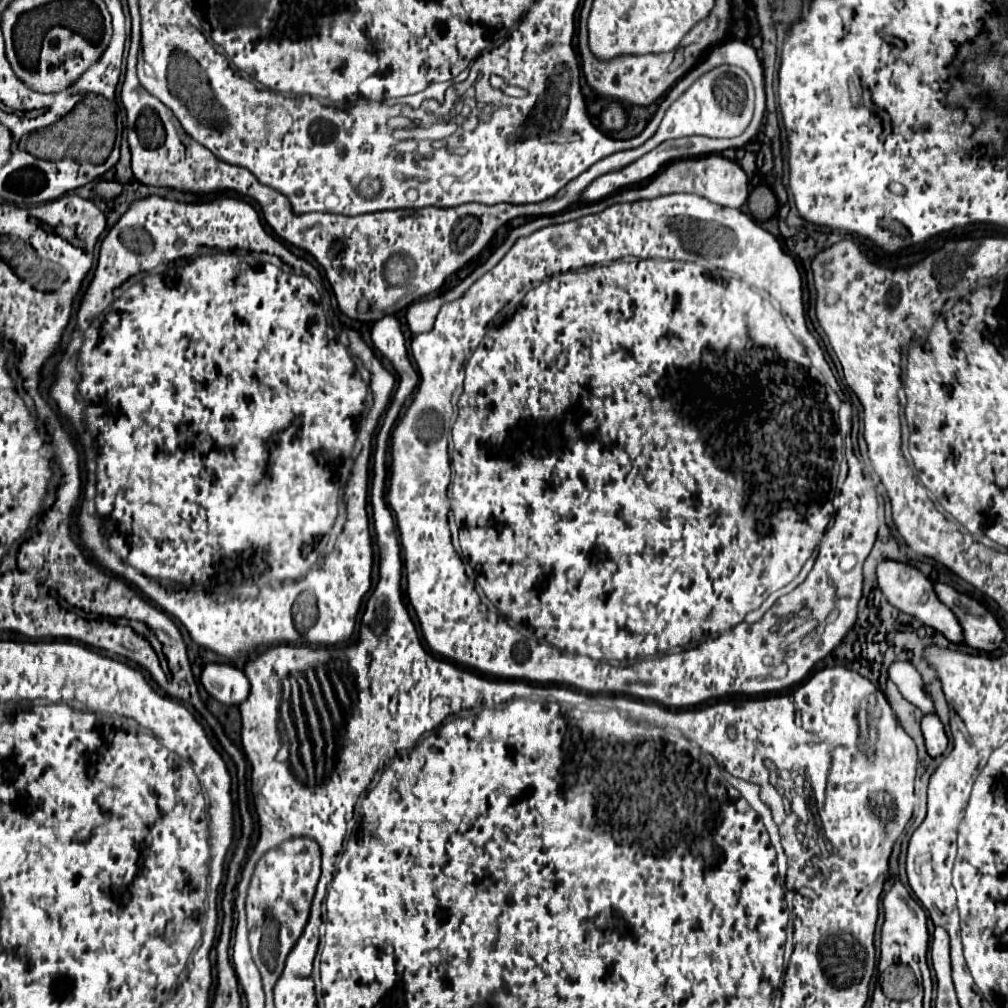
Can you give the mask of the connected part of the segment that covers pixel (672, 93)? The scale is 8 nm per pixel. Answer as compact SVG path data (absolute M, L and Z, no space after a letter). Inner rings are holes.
M726 40L726 42L722 42L722 44L712 46L712 50L710 50L710 54L706 56L706 60L696 65L696 67L690 70L669 90L663 101L660 103L656 114L654 114L652 120L650 120L648 124L654 125L656 123L660 123L667 109L670 107L672 102L674 102L674 100L682 95L702 74L708 72L708 70L712 70L712 68L716 68L716 66L720 66L720 64L736 64L736 66L744 68L744 70L750 74L752 82L754 82L755 109L754 118L752 118L750 126L746 128L746 144L748 144L748 142L750 142L750 140L756 136L756 132L760 130L760 126L762 126L762 118L764 118L764 110L766 110L766 94L764 94L764 74L762 74L762 70L760 70L760 60L758 60L758 56L756 56L756 50L754 50L752 46L748 46L746 42L742 42L742 40Z

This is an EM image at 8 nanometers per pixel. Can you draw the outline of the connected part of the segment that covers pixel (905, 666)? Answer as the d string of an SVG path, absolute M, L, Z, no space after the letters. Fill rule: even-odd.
M894 660L890 664L890 668L888 668L888 676L898 686L898 690L902 692L902 696L908 702L918 706L924 714L934 712L932 698L926 692L926 684L924 684L922 676L918 674L918 670L912 666L912 662L908 662L908 660Z

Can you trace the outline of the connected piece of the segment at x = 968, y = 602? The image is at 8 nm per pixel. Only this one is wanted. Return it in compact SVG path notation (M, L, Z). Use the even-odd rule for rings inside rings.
M934 584L934 590L938 598L956 614L962 630L964 630L964 642L976 650L992 652L1000 646L1004 634L998 626L996 618L974 598L956 592L948 584Z

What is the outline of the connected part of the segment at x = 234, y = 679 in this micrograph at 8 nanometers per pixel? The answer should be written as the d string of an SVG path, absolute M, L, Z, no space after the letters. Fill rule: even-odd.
M208 664L202 670L202 684L212 698L228 706L242 704L250 694L246 674L230 664Z

